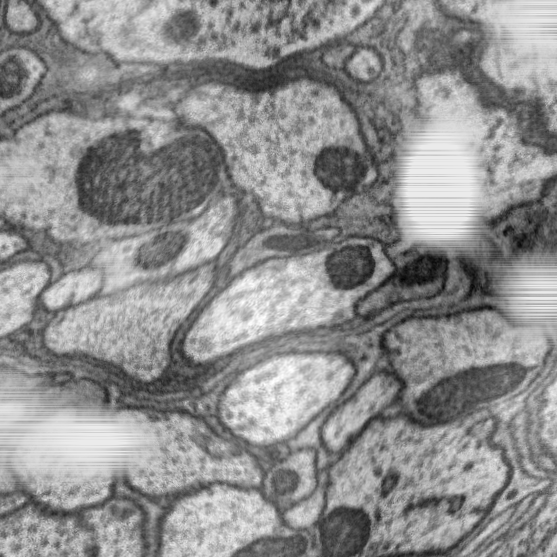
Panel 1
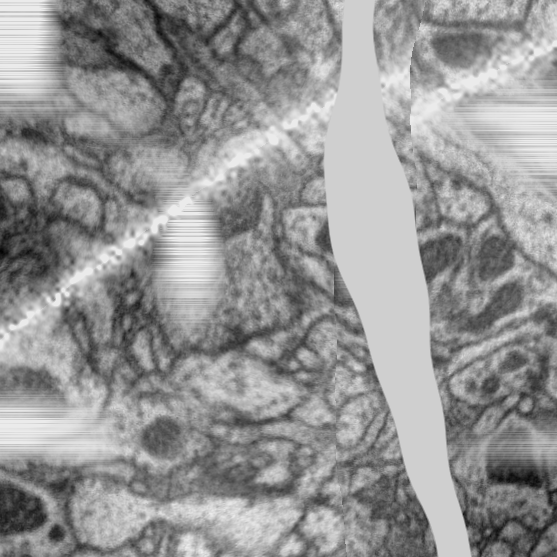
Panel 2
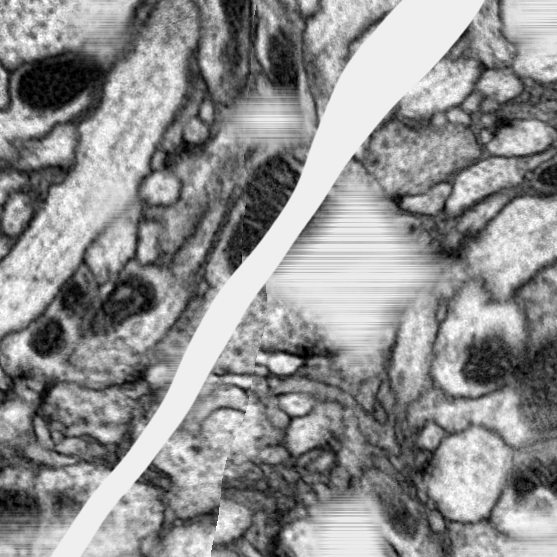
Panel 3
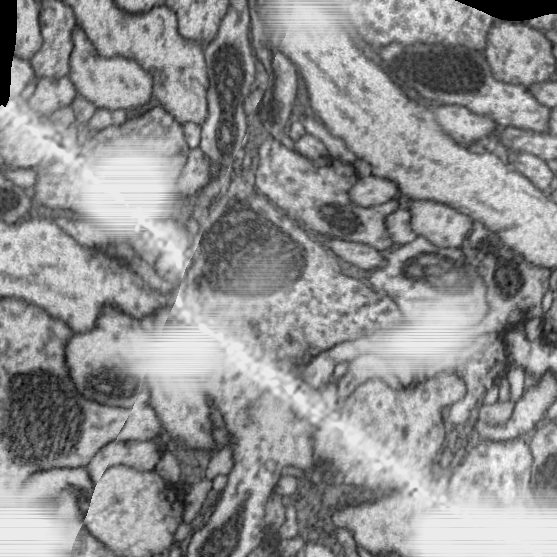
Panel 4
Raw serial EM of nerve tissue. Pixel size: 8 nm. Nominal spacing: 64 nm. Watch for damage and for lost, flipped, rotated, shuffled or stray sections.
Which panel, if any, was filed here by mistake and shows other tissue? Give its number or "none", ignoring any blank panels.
1

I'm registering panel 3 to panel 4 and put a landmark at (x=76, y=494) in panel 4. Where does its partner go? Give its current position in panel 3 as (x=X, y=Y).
(x=532, y=481)

